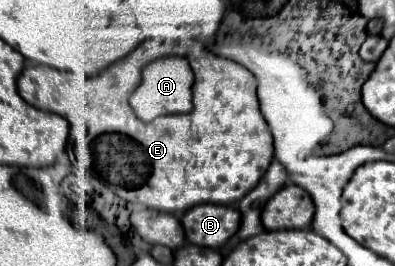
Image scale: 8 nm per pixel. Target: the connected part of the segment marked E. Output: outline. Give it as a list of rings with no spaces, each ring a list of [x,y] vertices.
[[[148,39],[140,43],[140,47],[136,47],[132,53],[128,53],[124,59],[112,63],[108,69],[104,69],[100,75],[92,79],[74,79],[74,73],[70,71],[58,71],[48,65],[30,65],[18,77],[18,93],[32,107],[62,115],[72,127],[82,125],[88,133],[86,137],[90,141],[96,173],[118,197],[126,201],[142,203],[146,207],[168,213],[188,211],[198,203],[230,205],[240,201],[260,181],[264,169],[268,169],[274,157],[272,135],[268,131],[268,125],[264,123],[262,113],[258,111],[254,75],[246,67],[230,59],[216,57],[214,53],[206,51],[204,45],[194,43],[186,55],[196,77],[192,87],[194,111],[186,115],[158,117],[150,123],[144,123],[134,115],[128,97],[140,85],[144,65],[154,61],[154,57],[162,57],[160,47],[162,47],[160,41]]]

